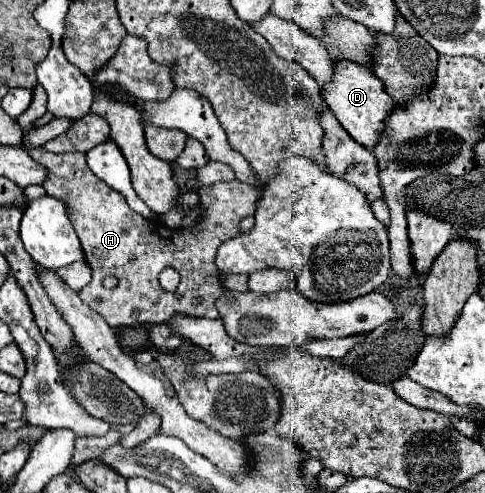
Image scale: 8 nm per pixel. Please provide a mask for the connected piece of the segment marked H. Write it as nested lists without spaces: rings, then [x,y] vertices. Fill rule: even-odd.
[[[32,146],[26,152],[48,170],[42,182],[44,190],[50,196],[62,196],[68,200],[70,218],[74,220],[74,228],[80,236],[86,262],[92,268],[92,282],[78,292],[84,304],[98,312],[112,328],[132,324],[164,324],[176,312],[218,318],[214,302],[222,294],[224,286],[214,264],[216,250],[222,242],[240,234],[242,218],[254,216],[258,200],[262,200],[262,188],[240,180],[202,186],[198,196],[206,208],[206,218],[200,232],[192,236],[182,230],[170,230],[170,238],[166,238],[158,232],[152,220],[136,216],[124,196],[110,190],[110,186],[106,186],[88,168],[86,154],[52,154],[42,146]],[[168,266],[176,266],[176,272],[182,278],[176,292],[164,292],[158,282],[158,274]],[[106,276],[118,278],[118,286],[114,290],[106,290],[102,286]]]

